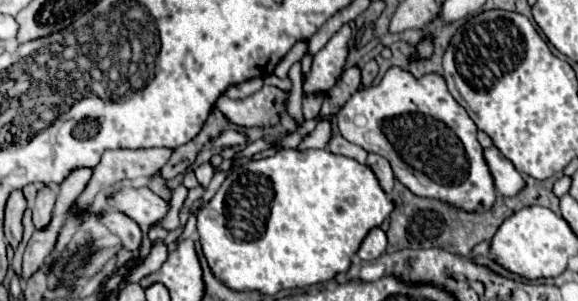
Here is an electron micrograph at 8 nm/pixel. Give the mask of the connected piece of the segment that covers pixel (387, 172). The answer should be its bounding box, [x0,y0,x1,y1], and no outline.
[366,153,394,193]

